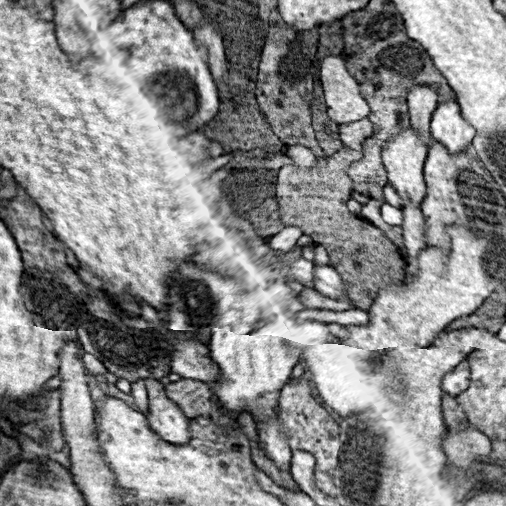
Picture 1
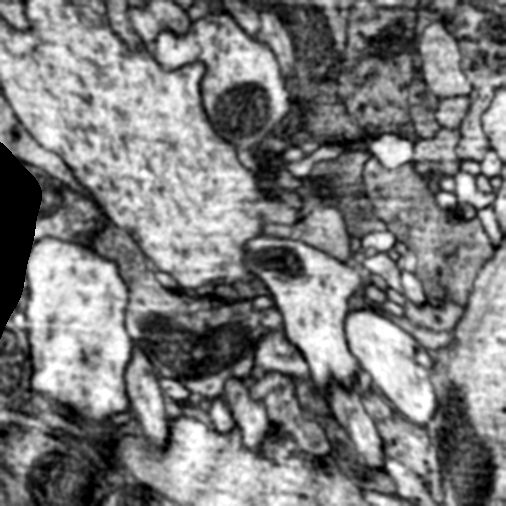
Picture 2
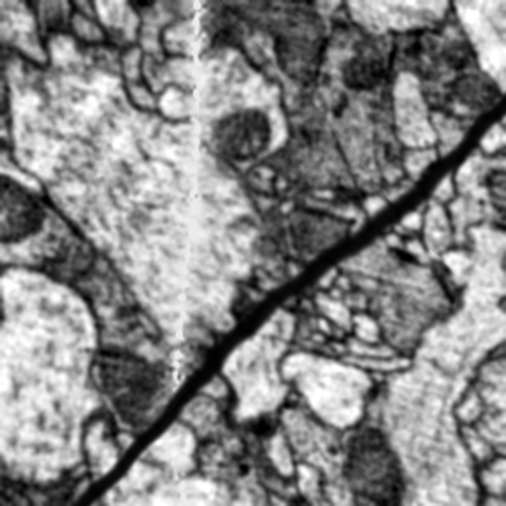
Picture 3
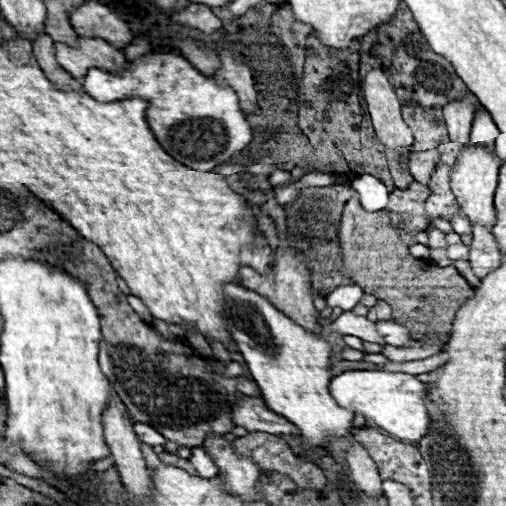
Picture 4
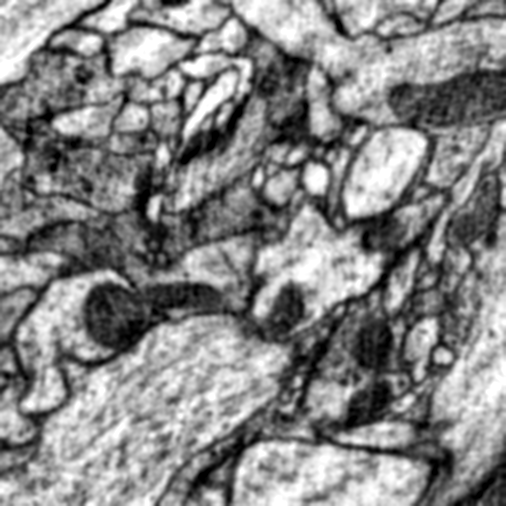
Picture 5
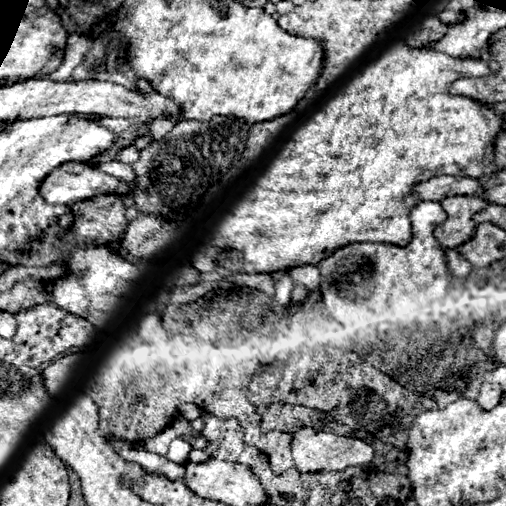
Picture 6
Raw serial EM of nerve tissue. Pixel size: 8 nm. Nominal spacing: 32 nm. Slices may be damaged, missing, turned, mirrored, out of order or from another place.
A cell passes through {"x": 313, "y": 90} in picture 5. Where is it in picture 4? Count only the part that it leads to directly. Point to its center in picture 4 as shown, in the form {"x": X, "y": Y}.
{"x": 421, "y": 351}

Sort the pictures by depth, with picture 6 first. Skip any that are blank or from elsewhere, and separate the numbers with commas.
6, 1, 3, 4, 2, 5

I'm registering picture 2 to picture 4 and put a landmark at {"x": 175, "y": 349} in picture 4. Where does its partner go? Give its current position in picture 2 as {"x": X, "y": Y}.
{"x": 202, "y": 307}

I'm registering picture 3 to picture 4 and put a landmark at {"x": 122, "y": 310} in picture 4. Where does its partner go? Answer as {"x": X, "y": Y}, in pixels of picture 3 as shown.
{"x": 126, "y": 322}

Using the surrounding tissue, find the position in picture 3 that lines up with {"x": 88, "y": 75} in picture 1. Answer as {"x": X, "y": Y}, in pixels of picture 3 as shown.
{"x": 157, "y": 133}

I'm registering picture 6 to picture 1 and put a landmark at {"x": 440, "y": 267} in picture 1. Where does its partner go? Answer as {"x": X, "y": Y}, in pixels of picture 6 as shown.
{"x": 128, "y": 481}

